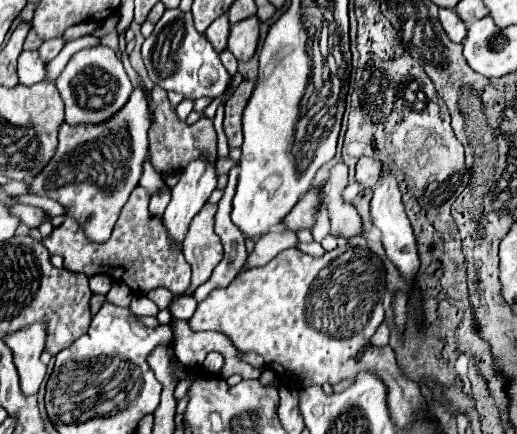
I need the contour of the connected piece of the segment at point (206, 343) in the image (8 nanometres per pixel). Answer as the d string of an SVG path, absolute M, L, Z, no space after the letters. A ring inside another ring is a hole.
M173 320L171 322L173 330L175 330L175 344L173 344L173 350L175 350L175 356L177 360L181 360L187 368L199 368L207 356L207 352L219 352L223 354L225 358L225 364L223 364L223 376L231 376L231 374L241 374L243 378L259 378L261 374L261 368L251 368L245 360L243 360L243 354L235 348L235 344L231 342L229 336L221 334L221 332L197 332L189 326L189 320Z

